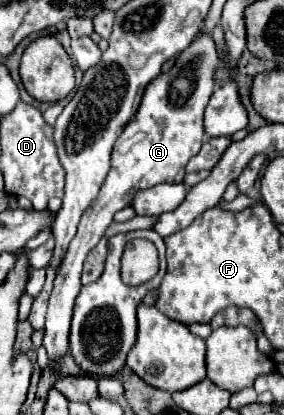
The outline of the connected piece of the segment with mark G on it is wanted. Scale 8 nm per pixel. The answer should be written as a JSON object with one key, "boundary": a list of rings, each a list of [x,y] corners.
{"boundary":[[[198,34],[196,40],[176,58],[174,68],[160,74],[156,80],[148,84],[136,118],[118,136],[112,150],[112,168],[104,180],[104,186],[100,188],[100,194],[96,196],[96,200],[88,206],[88,212],[84,212],[78,224],[78,232],[68,246],[68,254],[56,272],[54,290],[48,302],[44,338],[42,338],[42,346],[46,348],[50,362],[58,362],[68,352],[72,306],[82,288],[80,284],[82,264],[88,252],[94,248],[94,244],[104,236],[106,228],[112,224],[114,212],[128,206],[132,202],[132,196],[140,188],[148,188],[160,182],[170,182],[170,184],[182,182],[188,160],[200,152],[204,142],[202,114],[214,92],[212,74],[218,68],[218,64],[220,62],[216,56],[214,40],[206,34]]]}

